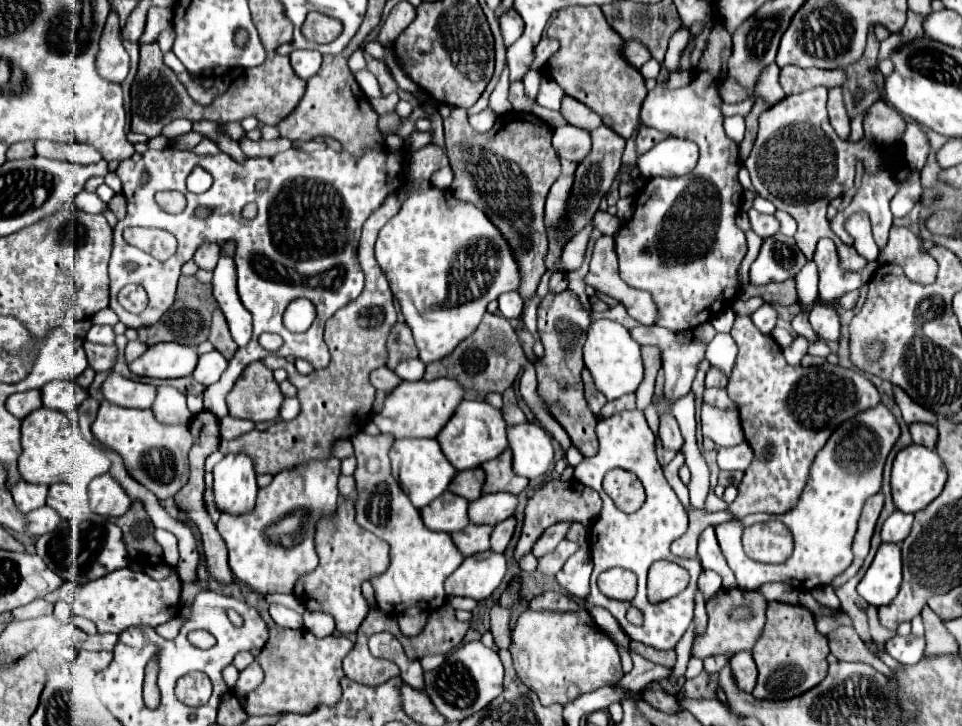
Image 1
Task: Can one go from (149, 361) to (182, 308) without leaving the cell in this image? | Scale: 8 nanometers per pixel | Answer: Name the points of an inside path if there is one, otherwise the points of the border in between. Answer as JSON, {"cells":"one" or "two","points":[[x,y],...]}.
{"cells":"two","points":[[149,347],[153,346],[154,344],[161,343],[180,343],[197,349]]}

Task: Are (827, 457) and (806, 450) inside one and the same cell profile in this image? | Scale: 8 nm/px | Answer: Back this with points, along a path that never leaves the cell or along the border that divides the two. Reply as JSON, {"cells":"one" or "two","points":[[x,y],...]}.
{"cells":"two","points":[[797,505],[806,487],[810,468],[818,452],[826,445],[826,442],[838,426],[841,426],[846,420],[854,419],[858,414],[861,414]]}

